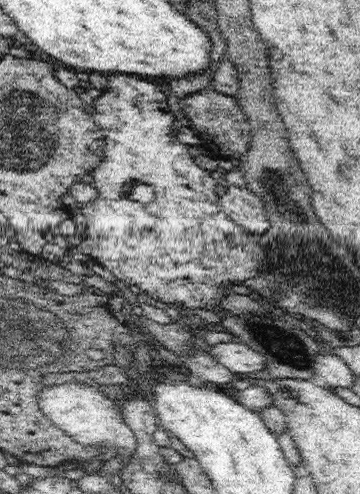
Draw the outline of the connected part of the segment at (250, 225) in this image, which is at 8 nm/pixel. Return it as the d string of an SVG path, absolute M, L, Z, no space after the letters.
M231 185L219 196L218 203L235 224L249 232L263 233L269 227L263 201L248 188Z

